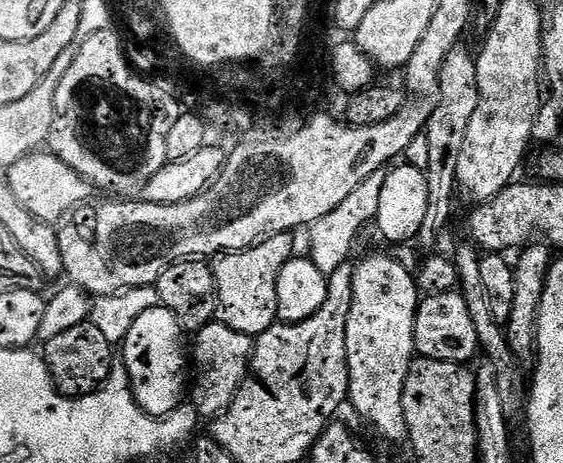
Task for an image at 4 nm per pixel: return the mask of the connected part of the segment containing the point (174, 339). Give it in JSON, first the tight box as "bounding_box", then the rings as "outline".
{"bounding_box":[122,306,190,415],"outline":[[[161,306],[150,309],[150,313],[142,313],[142,317],[134,323],[134,329],[130,329],[124,338],[122,362],[128,374],[128,385],[137,405],[147,415],[168,415],[185,402],[186,384],[190,379],[190,355],[186,343],[184,347],[184,338],[186,332],[174,313]]]}

